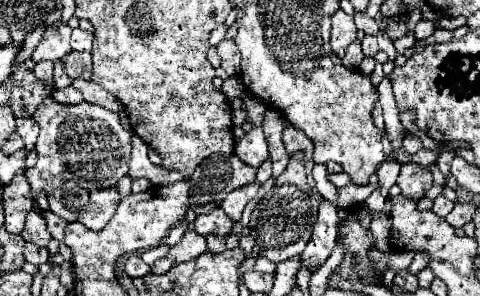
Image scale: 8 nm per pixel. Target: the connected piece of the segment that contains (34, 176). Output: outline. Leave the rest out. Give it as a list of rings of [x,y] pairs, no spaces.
[[[46,98],[36,108],[32,118],[40,126],[40,136],[36,142],[38,164],[32,170],[26,170],[32,196],[36,196],[40,190],[50,194],[64,180],[74,180],[86,190],[94,190],[114,186],[122,176],[126,176],[134,134],[122,128],[118,114],[88,102],[72,106]]]

